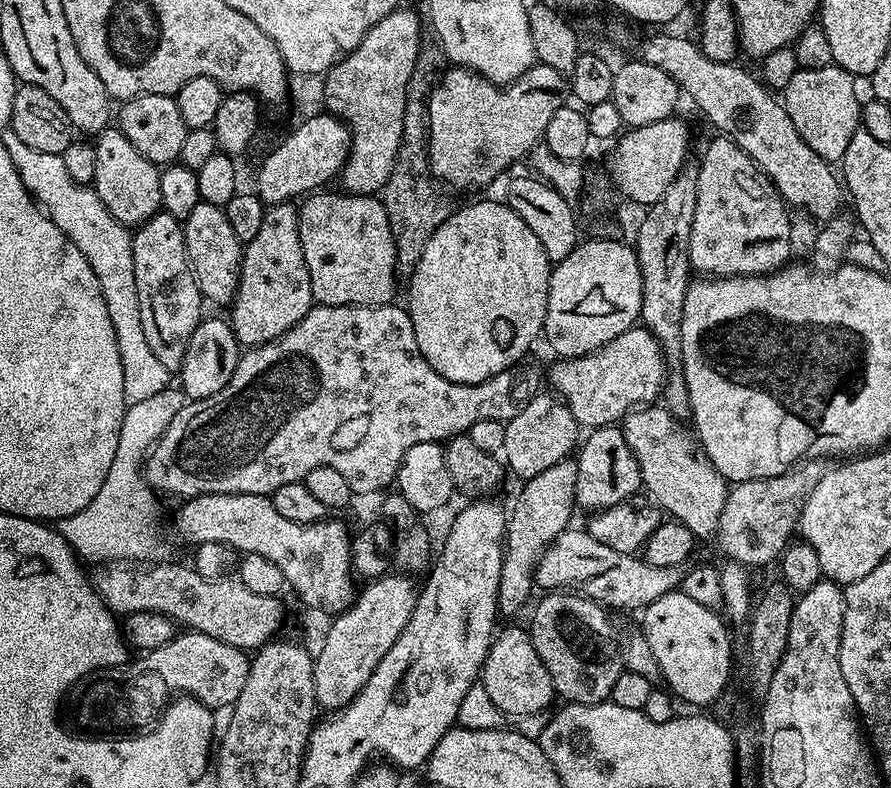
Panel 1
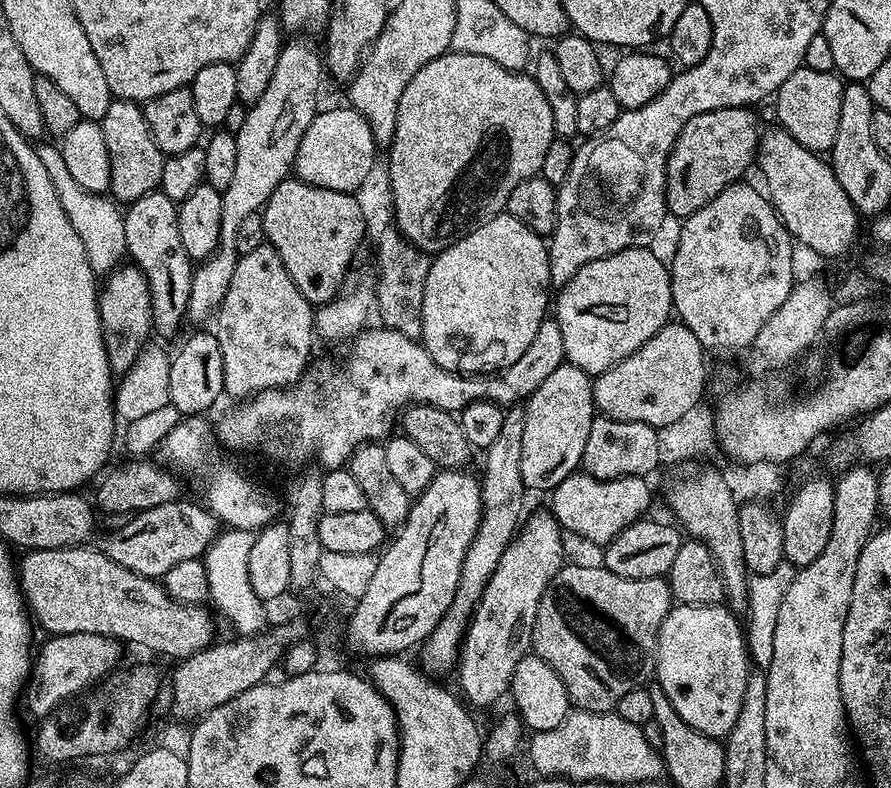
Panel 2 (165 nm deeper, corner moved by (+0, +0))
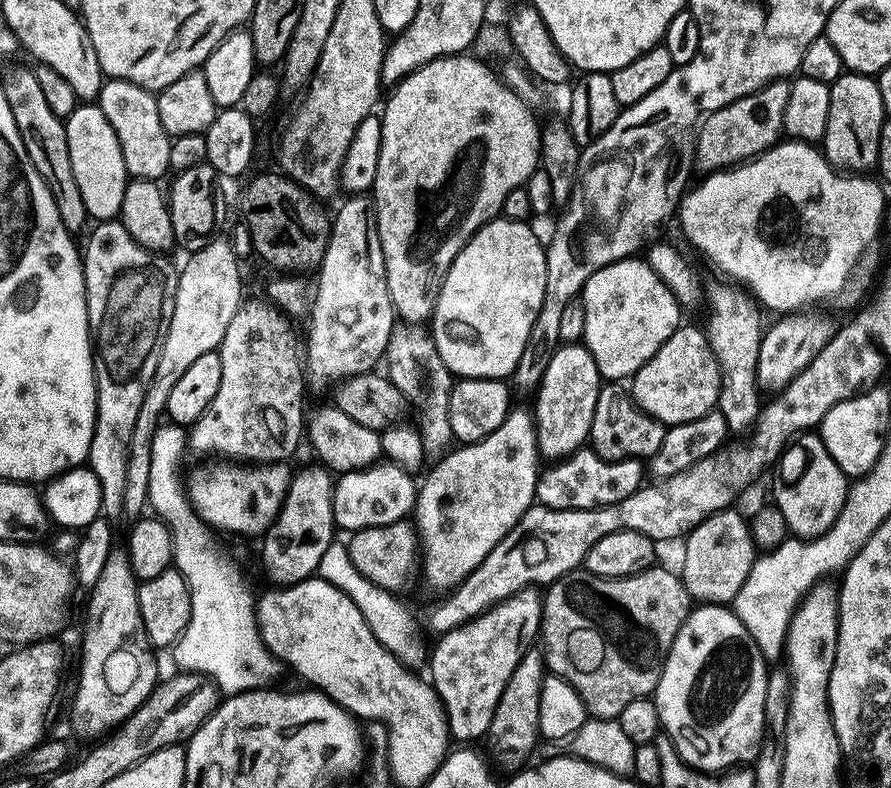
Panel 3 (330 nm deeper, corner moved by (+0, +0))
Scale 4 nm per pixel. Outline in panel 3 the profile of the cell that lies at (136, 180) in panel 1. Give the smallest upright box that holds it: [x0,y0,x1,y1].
[98,78,173,181]

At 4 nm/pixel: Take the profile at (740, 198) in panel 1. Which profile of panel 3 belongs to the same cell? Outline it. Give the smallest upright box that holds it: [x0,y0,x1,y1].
[706,283,766,434]

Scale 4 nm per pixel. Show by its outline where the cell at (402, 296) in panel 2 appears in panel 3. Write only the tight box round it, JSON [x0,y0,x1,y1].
[383,322,454,457]

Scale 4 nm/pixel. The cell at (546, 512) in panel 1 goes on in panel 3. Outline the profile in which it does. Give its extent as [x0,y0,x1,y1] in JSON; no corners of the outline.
[430,586,543,742]

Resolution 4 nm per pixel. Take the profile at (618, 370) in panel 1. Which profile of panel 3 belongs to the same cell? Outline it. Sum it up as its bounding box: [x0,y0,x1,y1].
[630,322,720,426]

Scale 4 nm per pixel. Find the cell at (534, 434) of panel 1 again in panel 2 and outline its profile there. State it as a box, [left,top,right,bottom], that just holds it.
[522,363,598,493]

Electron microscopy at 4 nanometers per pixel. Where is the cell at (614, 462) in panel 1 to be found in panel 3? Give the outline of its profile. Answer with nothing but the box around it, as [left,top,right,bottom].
[590,382,665,461]

